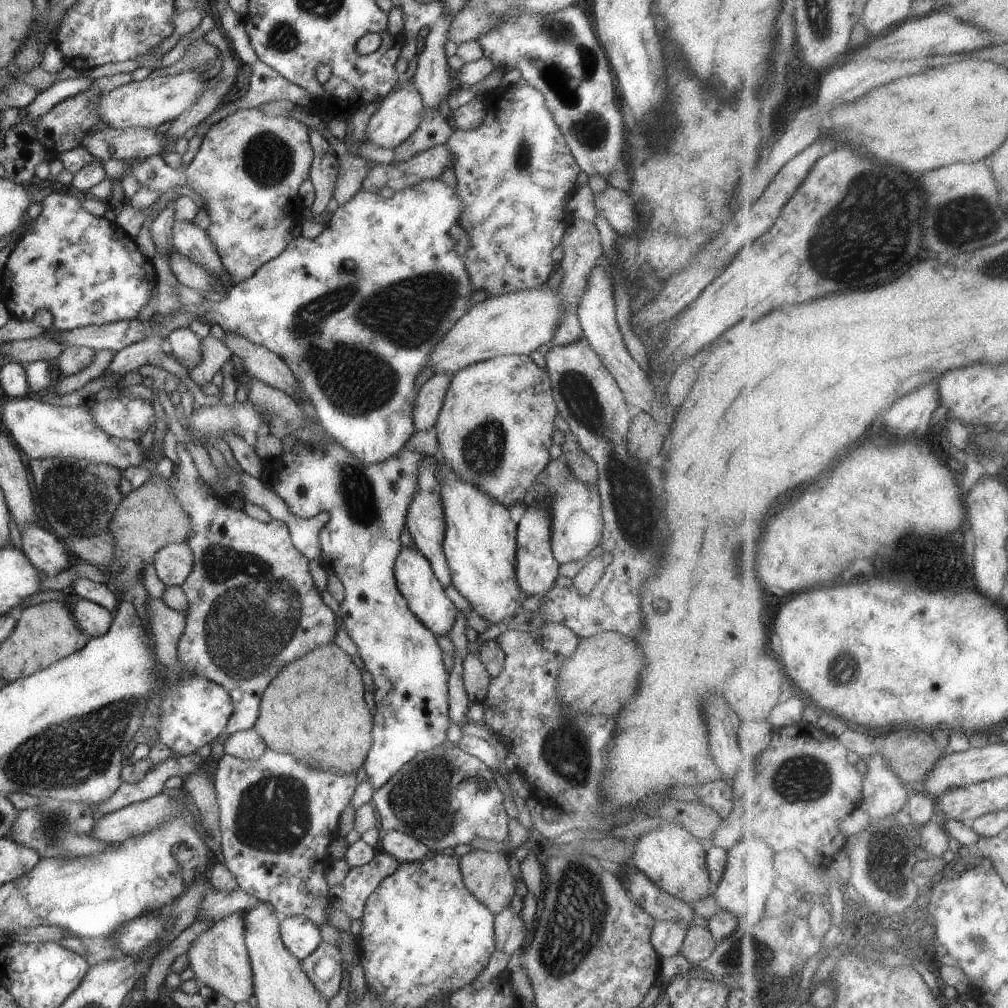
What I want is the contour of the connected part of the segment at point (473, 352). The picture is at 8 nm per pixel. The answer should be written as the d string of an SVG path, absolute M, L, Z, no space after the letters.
M545 284L535 289L514 291L499 297L490 297L483 302L472 305L453 325L452 328L438 341L429 352L425 366L430 366L433 372L455 375L468 365L491 359L500 355L529 355L542 344L549 342L559 325L561 316L565 313L565 305L557 290L547 290Z

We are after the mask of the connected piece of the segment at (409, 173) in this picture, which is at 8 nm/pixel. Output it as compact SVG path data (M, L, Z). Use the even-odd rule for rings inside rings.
M448 143L433 146L428 150L422 151L407 161L398 164L387 165L386 163L376 163L361 183L361 190L373 196L379 196L380 188L392 188L395 192L412 188L424 179L440 179L442 172L448 167L455 166L455 154Z

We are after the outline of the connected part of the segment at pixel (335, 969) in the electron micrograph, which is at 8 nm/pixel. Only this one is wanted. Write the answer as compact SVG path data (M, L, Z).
M322 941L312 954L301 960L308 978L328 1000L340 990L341 962L339 948L327 941Z

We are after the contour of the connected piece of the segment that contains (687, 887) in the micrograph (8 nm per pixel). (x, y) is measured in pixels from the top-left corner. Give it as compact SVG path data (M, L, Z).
M670 821L652 828L637 839L636 850L629 853L630 863L646 875L658 888L689 905L713 894L705 861L706 847L685 828Z

